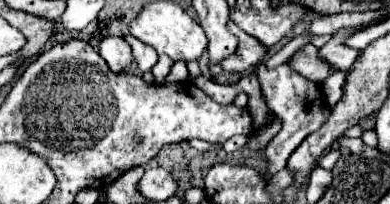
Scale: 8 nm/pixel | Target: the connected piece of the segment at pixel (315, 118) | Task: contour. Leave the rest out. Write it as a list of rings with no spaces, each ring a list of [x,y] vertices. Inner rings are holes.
[[[258,64],[254,68],[254,74],[258,76],[258,82],[260,82],[260,88],[262,88],[262,96],[268,100],[268,108],[282,120],[282,130],[268,143],[265,149],[265,155],[268,162],[268,170],[264,172],[264,180],[270,180],[276,172],[280,172],[292,150],[312,132],[316,132],[330,116],[330,106],[326,110],[326,104],[324,104],[324,96],[322,96],[322,90],[320,90],[320,84],[318,84],[318,98],[316,98],[316,82],[310,82],[308,78],[300,76],[298,72],[290,70],[288,66],[278,66],[274,70],[268,70],[264,64]]]

